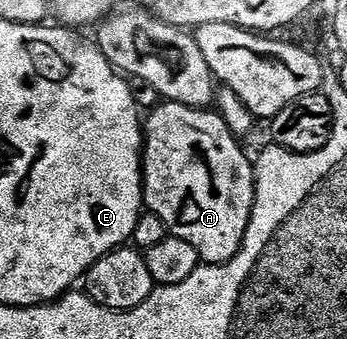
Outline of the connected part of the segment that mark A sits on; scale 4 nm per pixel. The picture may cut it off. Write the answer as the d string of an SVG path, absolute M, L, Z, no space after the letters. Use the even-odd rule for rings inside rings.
M163 101L146 114L143 125L143 203L161 215L168 234L185 239L197 251L200 262L225 265L243 245L255 202L255 167L243 154L240 138L229 131L225 119L211 109L194 109Z

